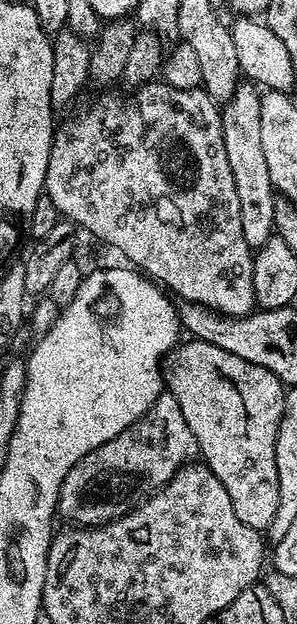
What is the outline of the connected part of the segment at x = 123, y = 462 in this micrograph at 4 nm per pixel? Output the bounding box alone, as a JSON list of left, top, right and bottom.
[56,393,199,527]

